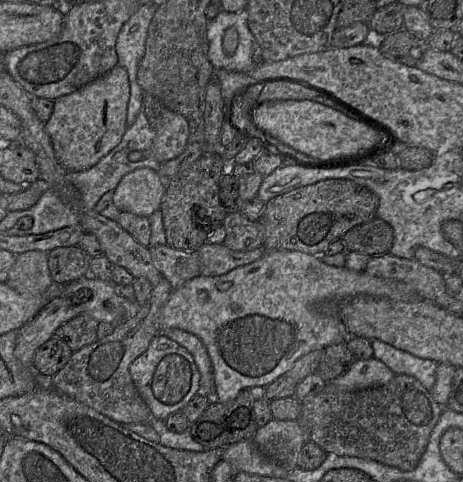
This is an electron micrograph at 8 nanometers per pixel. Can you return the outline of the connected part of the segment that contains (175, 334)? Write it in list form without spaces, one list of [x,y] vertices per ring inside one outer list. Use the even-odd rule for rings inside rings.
[[[178,328],[164,329],[159,335],[170,338],[188,350],[200,373],[199,392],[204,394],[210,403],[217,402],[213,366],[202,341],[196,335]]]

